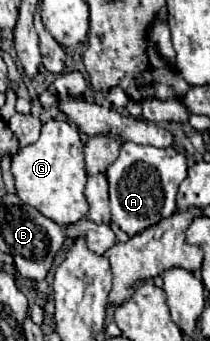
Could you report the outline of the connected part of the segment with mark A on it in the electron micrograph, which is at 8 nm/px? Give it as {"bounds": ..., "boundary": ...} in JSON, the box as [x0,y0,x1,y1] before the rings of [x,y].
{"bounds":[107,143,187,237],"boundary":[[[123,143],[117,161],[107,169],[111,217],[113,223],[129,237],[153,227],[165,217],[175,213],[175,197],[181,181],[187,177],[185,155],[173,147],[157,149],[151,145]]]}

